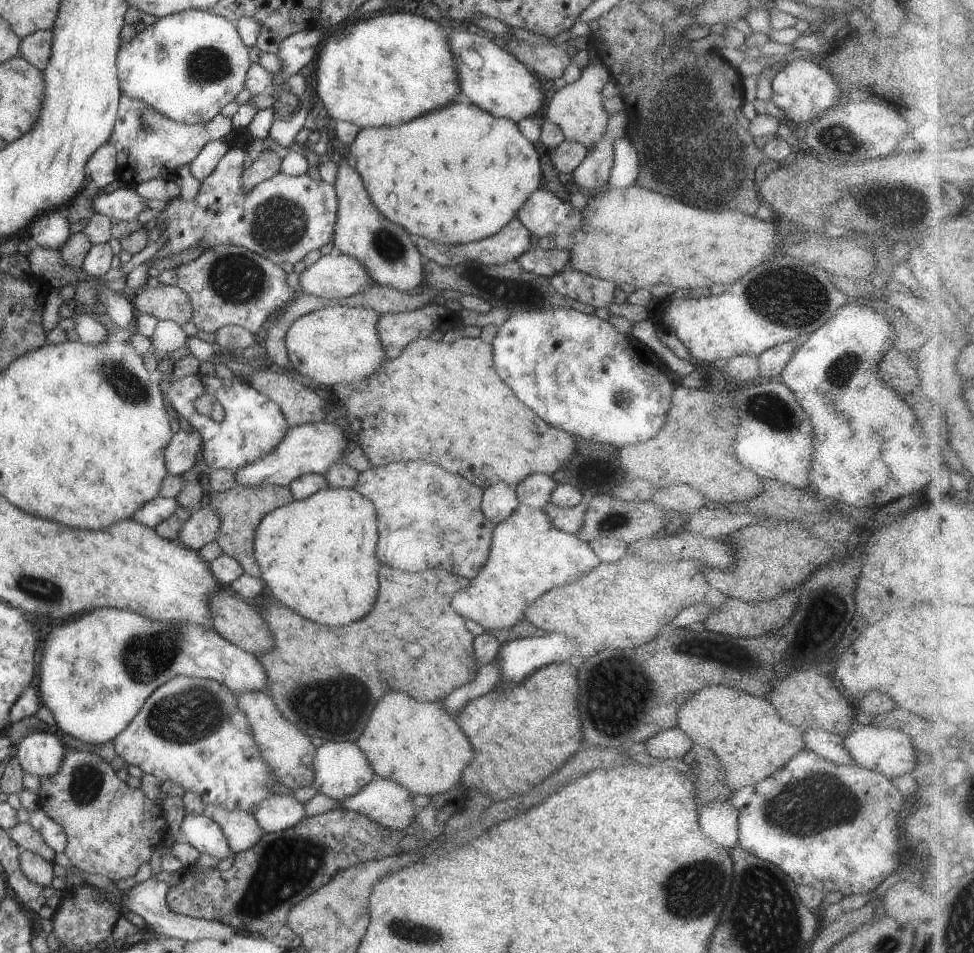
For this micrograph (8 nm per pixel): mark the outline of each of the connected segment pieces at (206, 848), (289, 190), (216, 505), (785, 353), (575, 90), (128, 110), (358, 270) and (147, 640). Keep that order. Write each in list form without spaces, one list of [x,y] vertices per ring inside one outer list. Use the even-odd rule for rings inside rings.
[[[185,815],[180,824],[180,830],[187,838],[187,844],[197,849],[197,852],[215,856],[218,860],[230,855],[230,848],[220,826],[201,815]]]
[[[212,170],[200,182],[197,194],[191,201],[177,196],[168,200],[161,212],[147,207],[139,213],[139,222],[142,225],[151,218],[155,218],[156,225],[161,224],[162,230],[158,237],[160,247],[150,259],[137,263],[126,274],[123,291],[137,292],[143,288],[148,277],[147,270],[154,261],[196,245],[200,245],[201,252],[217,245],[235,245],[276,265],[281,262],[295,264],[307,252],[321,248],[334,233],[338,202],[334,186],[325,181],[311,179],[306,173],[290,177],[277,171],[273,176],[254,184],[244,192],[243,198],[223,204],[223,186],[219,186],[217,178],[219,172]]]
[[[257,484],[255,486],[237,485],[228,491],[218,493],[211,491],[208,495],[209,506],[220,516],[221,526],[215,542],[221,547],[223,553],[235,559],[239,566],[249,576],[260,578],[260,566],[253,556],[254,530],[263,516],[273,509],[282,507],[294,500],[291,491],[287,487],[275,485]]]
[[[808,334],[797,335],[790,341],[784,341],[769,347],[758,354],[758,374],[760,380],[774,380],[780,374],[780,370],[791,358],[791,352],[807,340]]]
[[[601,64],[590,66],[581,71],[581,75],[572,83],[567,83],[560,90],[552,94],[547,108],[545,108],[544,120],[553,123],[561,129],[565,139],[578,142],[588,149],[595,146],[606,132],[608,114],[603,110],[601,90],[608,82],[607,68]]]
[[[120,95],[108,141],[117,150],[117,162],[123,164],[125,160],[127,166],[133,166],[135,176],[129,176],[129,180],[143,182],[156,178],[173,179],[177,168],[183,164],[189,165],[204,144],[210,140],[223,140],[232,130],[232,120],[220,113],[207,122],[186,125],[160,115],[155,109],[148,108],[142,100]]]
[[[339,252],[320,256],[299,274],[301,292],[327,302],[340,302],[373,286],[367,271],[352,256]]]
[[[93,610],[93,612],[81,614],[77,620],[69,620],[69,622],[65,622],[65,624],[61,624],[61,626],[55,626],[55,628],[45,636],[45,642],[40,644],[39,653],[37,655],[35,680],[38,696],[41,698],[41,704],[50,710],[54,718],[56,724],[54,730],[57,733],[64,733],[65,735],[72,736],[77,744],[86,744],[90,747],[92,745],[111,741],[114,736],[117,736],[117,734],[126,727],[126,724],[131,722],[135,714],[137,714],[137,711],[141,708],[141,704],[145,702],[145,698],[147,698],[159,684],[167,682],[167,680],[173,678],[175,674],[215,680],[215,682],[220,682],[224,687],[227,687],[232,693],[236,694],[246,693],[247,691],[265,692],[265,689],[269,686],[266,672],[264,671],[263,665],[259,662],[259,659],[257,659],[255,655],[240,649],[237,645],[231,644],[217,632],[206,631],[200,626],[183,621],[151,622],[151,620],[141,618],[141,616],[137,616],[137,614],[119,612],[119,610]]]

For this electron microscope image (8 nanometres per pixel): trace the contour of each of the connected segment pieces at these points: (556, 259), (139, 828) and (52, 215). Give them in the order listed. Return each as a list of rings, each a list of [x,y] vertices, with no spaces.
[[[541,247],[523,252],[515,261],[527,272],[551,278],[555,273],[569,269],[570,252],[566,250],[543,250]]]
[[[67,749],[57,772],[39,780],[36,804],[63,828],[67,835],[63,853],[80,872],[101,874],[111,881],[134,876],[167,835],[160,806],[119,780],[109,764],[91,751]]]
[[[63,210],[45,211],[28,228],[28,240],[46,249],[59,250],[71,234]]]

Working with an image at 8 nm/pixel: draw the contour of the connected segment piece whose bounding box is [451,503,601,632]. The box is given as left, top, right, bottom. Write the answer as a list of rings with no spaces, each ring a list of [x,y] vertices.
[[[518,503],[502,523],[494,525],[485,564],[469,586],[452,596],[451,606],[485,630],[505,630],[524,619],[524,610],[537,597],[588,574],[600,562],[586,542],[551,526],[542,508]]]

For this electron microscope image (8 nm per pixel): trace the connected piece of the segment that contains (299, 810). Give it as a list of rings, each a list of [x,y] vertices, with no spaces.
[[[284,795],[267,797],[256,806],[256,811],[252,815],[265,833],[294,827],[307,816],[302,802]]]

